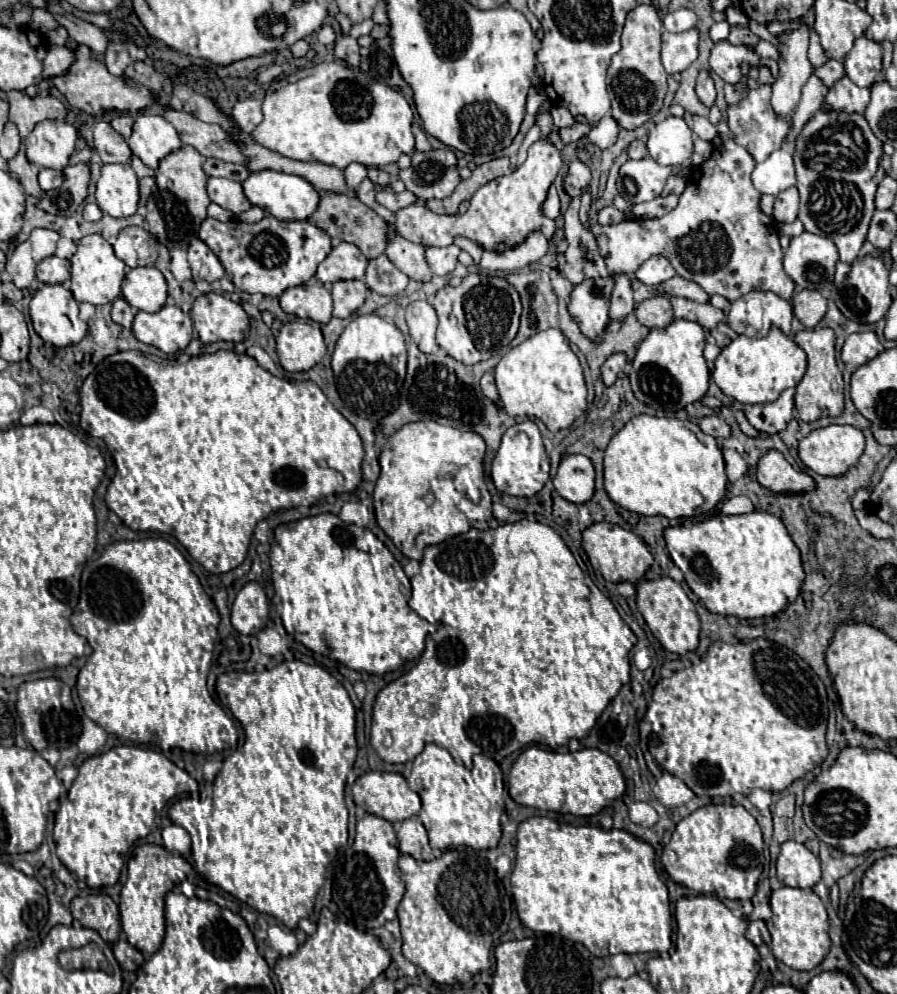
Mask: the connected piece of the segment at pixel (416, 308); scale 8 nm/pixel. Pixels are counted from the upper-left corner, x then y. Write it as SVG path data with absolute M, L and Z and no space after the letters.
M426 300L410 302L406 308L406 322L410 328L410 336L416 342L420 352L436 354L440 350L440 346L436 342L438 316L430 302L426 302Z

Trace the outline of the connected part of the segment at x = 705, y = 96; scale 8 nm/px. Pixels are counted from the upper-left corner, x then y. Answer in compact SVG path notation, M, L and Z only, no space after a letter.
M700 72L698 74L698 82L696 82L696 94L698 98L706 104L712 106L716 100L716 90L714 90L714 80L710 78L710 72Z

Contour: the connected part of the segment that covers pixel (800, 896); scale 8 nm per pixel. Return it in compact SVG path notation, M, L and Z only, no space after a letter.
M778 888L770 896L772 918L766 922L772 936L772 954L776 960L788 964L794 970L816 968L830 950L828 938L828 914L822 900L812 890L802 888Z

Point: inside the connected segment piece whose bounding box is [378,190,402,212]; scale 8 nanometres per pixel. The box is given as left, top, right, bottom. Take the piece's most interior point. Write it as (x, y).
(387, 199)

